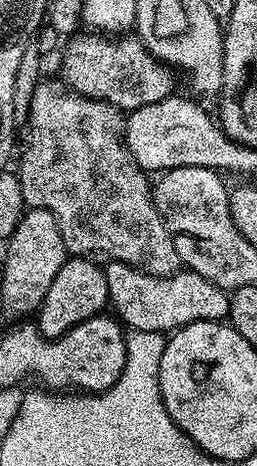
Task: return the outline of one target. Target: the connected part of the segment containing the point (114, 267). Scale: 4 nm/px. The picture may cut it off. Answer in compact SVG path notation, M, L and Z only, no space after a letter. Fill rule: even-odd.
M117 260L107 261L103 269L111 311L137 332L171 334L187 324L199 320L223 321L228 315L229 293L197 272L177 270L173 276L151 276Z

